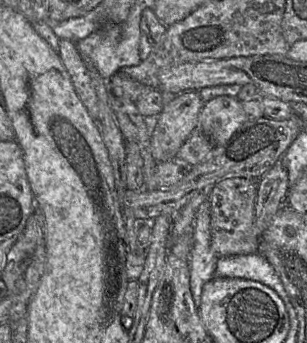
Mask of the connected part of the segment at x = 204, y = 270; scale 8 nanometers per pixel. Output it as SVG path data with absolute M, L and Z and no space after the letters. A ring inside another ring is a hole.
M208 199L199 208L194 224L193 247L189 259L190 287L195 306L201 305L203 287L215 277L218 256L211 247Z

